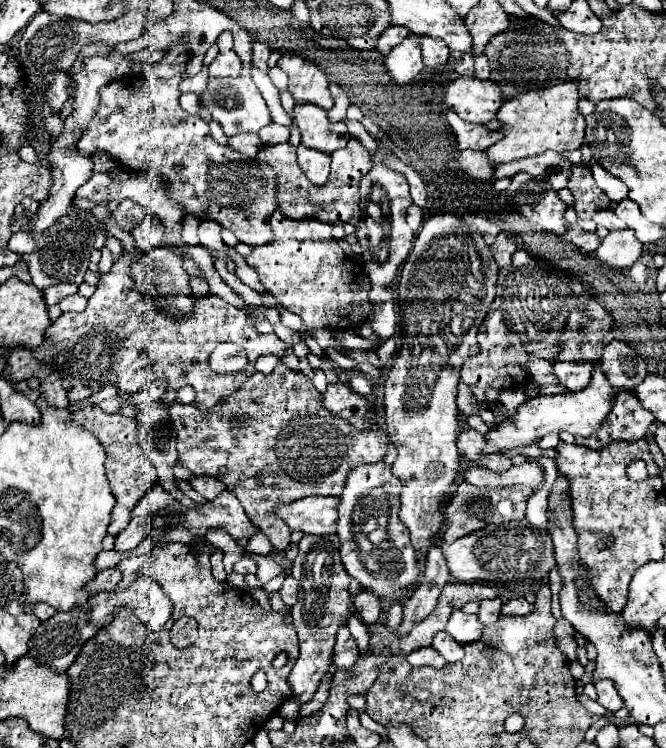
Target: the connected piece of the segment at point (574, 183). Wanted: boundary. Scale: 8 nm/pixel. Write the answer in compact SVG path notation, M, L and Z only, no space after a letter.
M573 165L567 181L567 189L573 195L573 209L577 219L593 219L593 215L601 209L609 207L609 197L595 185L591 177L591 169L583 165Z

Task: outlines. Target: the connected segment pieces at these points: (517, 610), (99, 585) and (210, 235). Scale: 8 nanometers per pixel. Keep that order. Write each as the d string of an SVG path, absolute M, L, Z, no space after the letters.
M521 597L509 599L509 601L503 605L503 609L501 609L503 615L527 615L527 613L531 613L531 611L533 611L533 605L527 603L527 601L521 599Z
M111 567L111 569L99 571L99 573L95 575L95 579L91 579L91 583L85 585L85 591L91 593L91 595L109 593L109 591L115 589L117 583L119 583L119 569L117 569L117 567Z
M201 221L199 223L199 237L201 237L201 245L209 247L209 249L217 249L215 253L227 253L227 245L221 239L221 231L223 227L217 221Z

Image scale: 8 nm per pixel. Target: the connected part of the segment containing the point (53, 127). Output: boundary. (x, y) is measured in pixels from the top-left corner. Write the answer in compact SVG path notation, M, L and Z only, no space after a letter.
M49 115L42 118L45 130L51 137L51 141L56 141L63 131L63 120L58 115Z

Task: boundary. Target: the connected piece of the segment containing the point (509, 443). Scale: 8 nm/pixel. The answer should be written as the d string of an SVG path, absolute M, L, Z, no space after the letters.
M593 363L593 373L589 385L579 393L565 393L565 395L549 395L549 397L535 397L523 403L517 413L503 425L499 425L495 431L489 431L487 445L483 453L503 453L513 447L533 445L537 435L543 437L551 431L569 431L575 437L589 437L603 425L607 415L611 413L611 403L615 401L615 391L609 385L605 373L599 369L599 363Z

